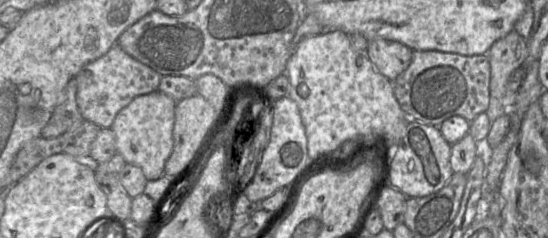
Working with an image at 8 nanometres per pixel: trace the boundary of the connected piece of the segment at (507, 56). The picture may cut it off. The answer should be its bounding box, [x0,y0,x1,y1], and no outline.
[486,29,528,123]

